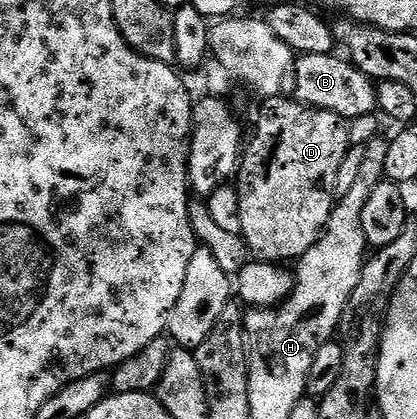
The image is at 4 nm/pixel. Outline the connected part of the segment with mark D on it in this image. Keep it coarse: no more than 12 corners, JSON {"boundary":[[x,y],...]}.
{"boundary":[[276,96],[237,170],[250,257],[287,264],[331,219],[348,123]]}

